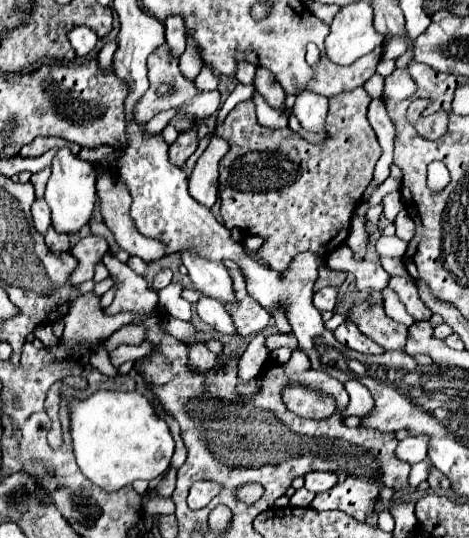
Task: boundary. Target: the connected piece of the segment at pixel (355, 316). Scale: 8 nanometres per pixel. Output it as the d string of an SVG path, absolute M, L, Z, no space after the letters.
M359 301L349 307L349 319L359 327L361 333L387 351L403 349L407 339L407 325L389 319L383 311L383 303Z

